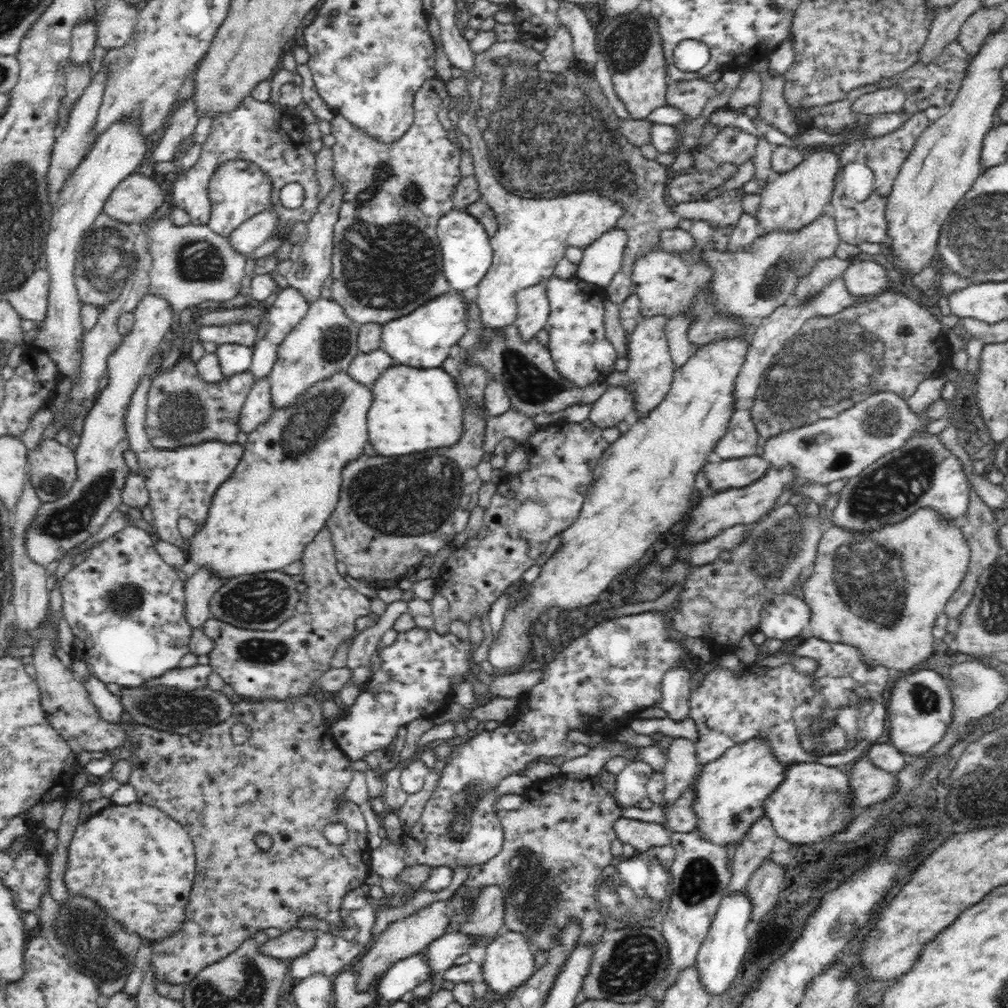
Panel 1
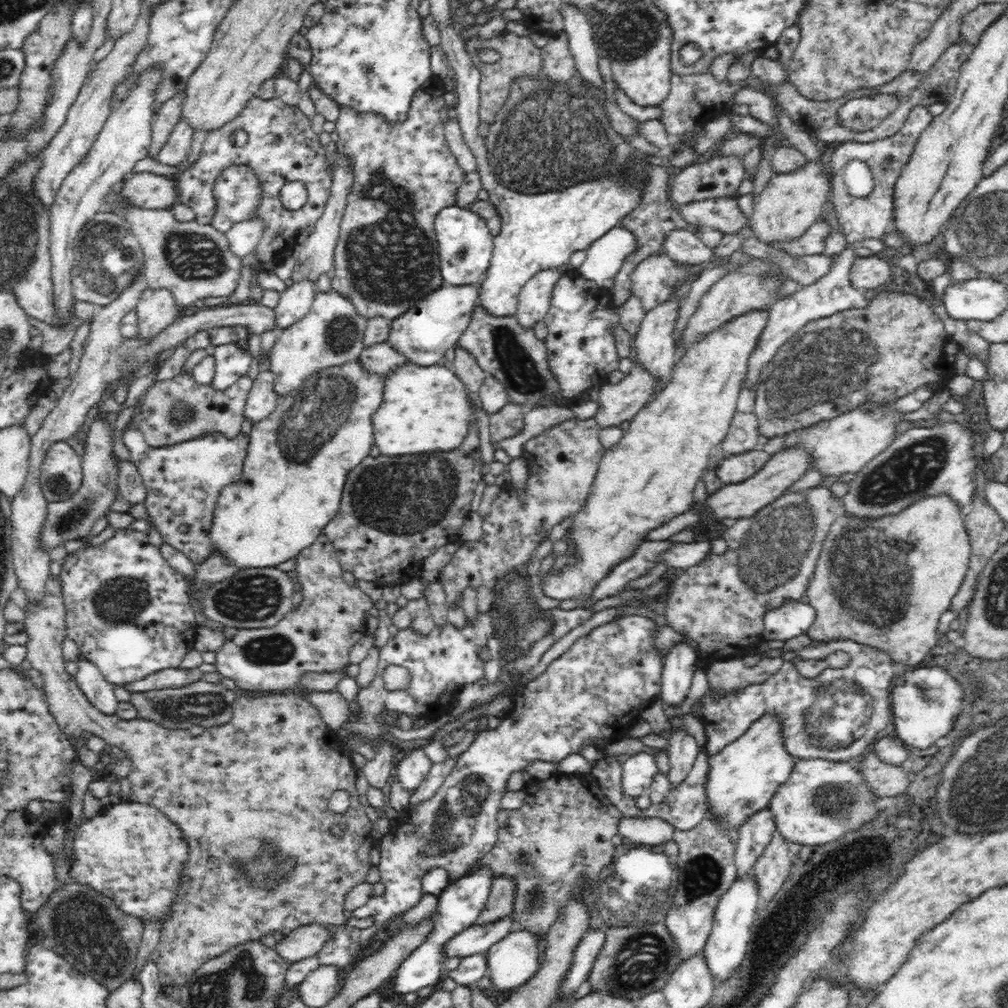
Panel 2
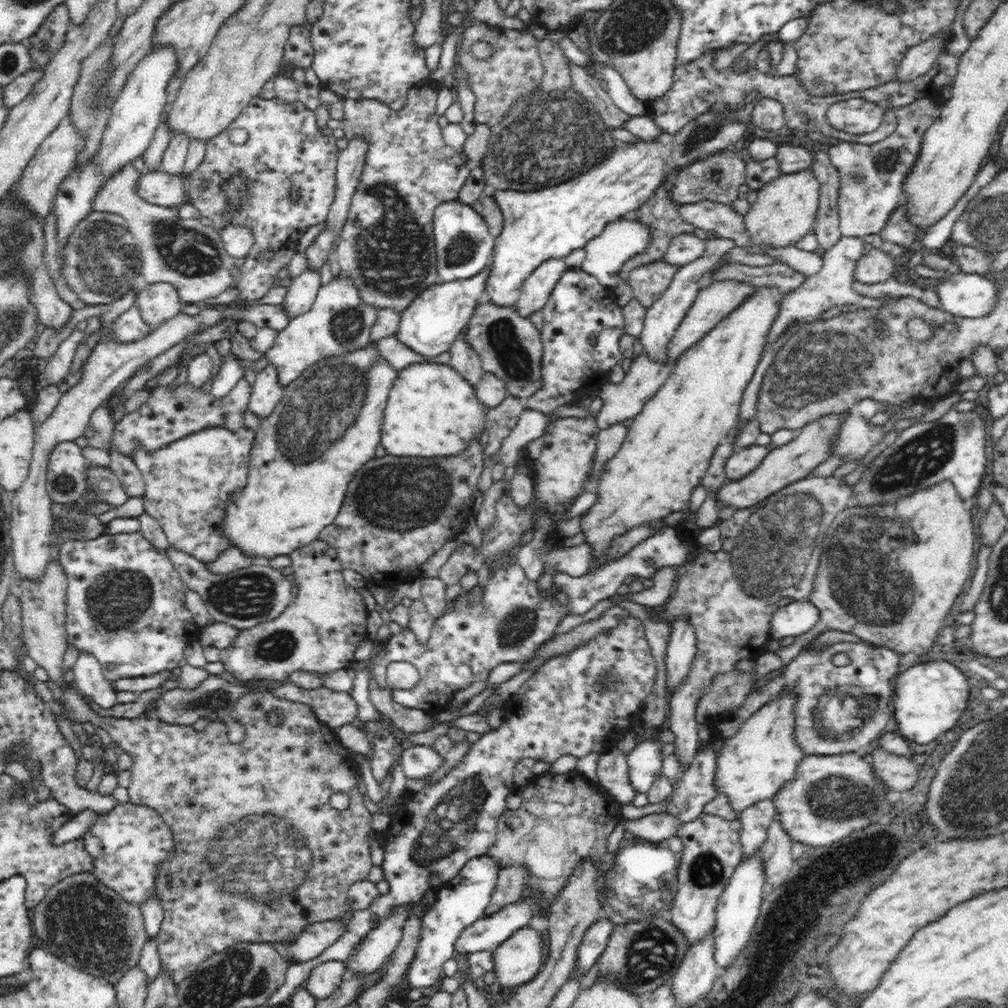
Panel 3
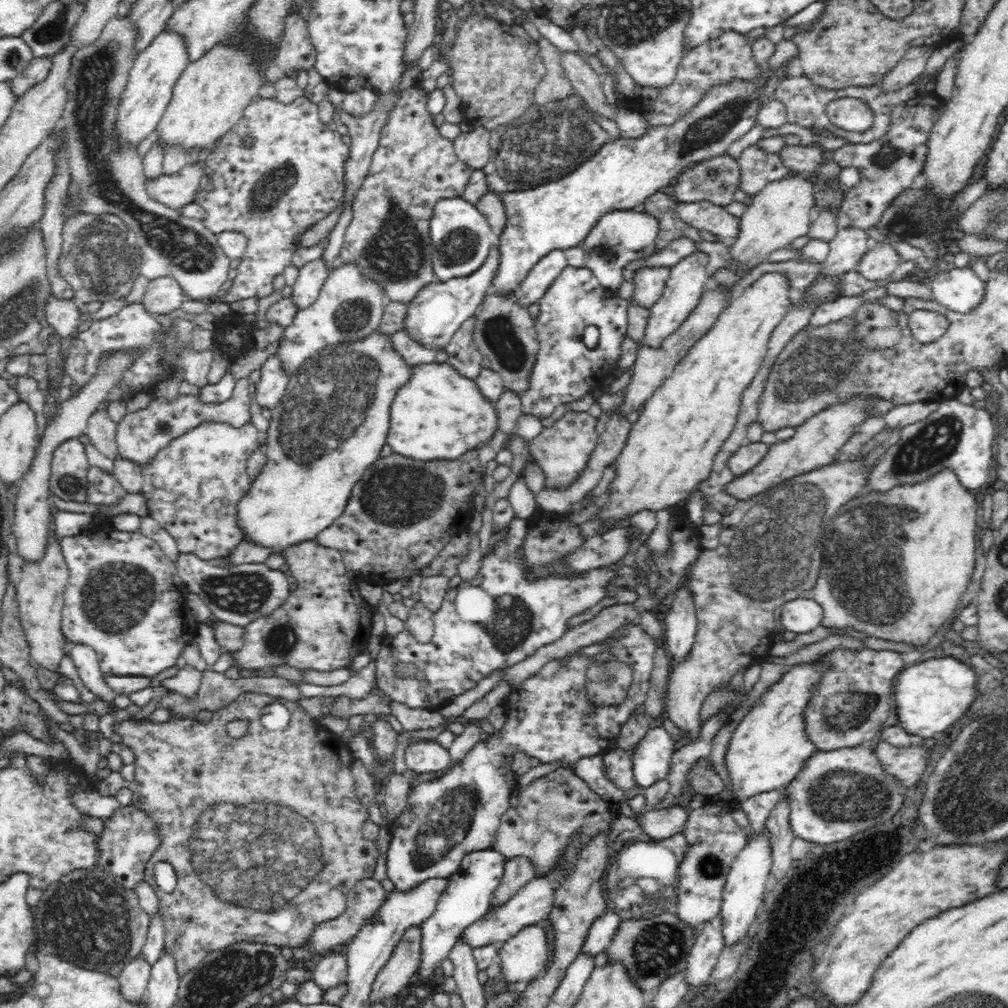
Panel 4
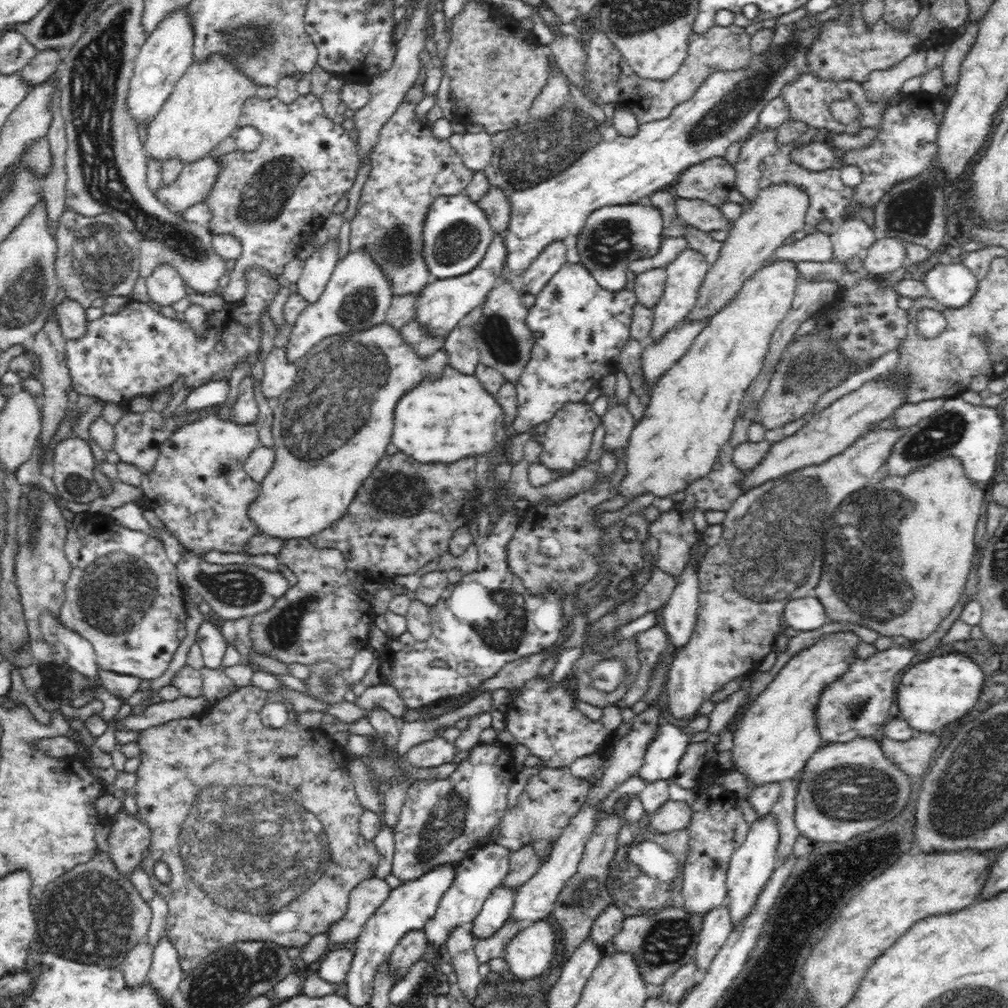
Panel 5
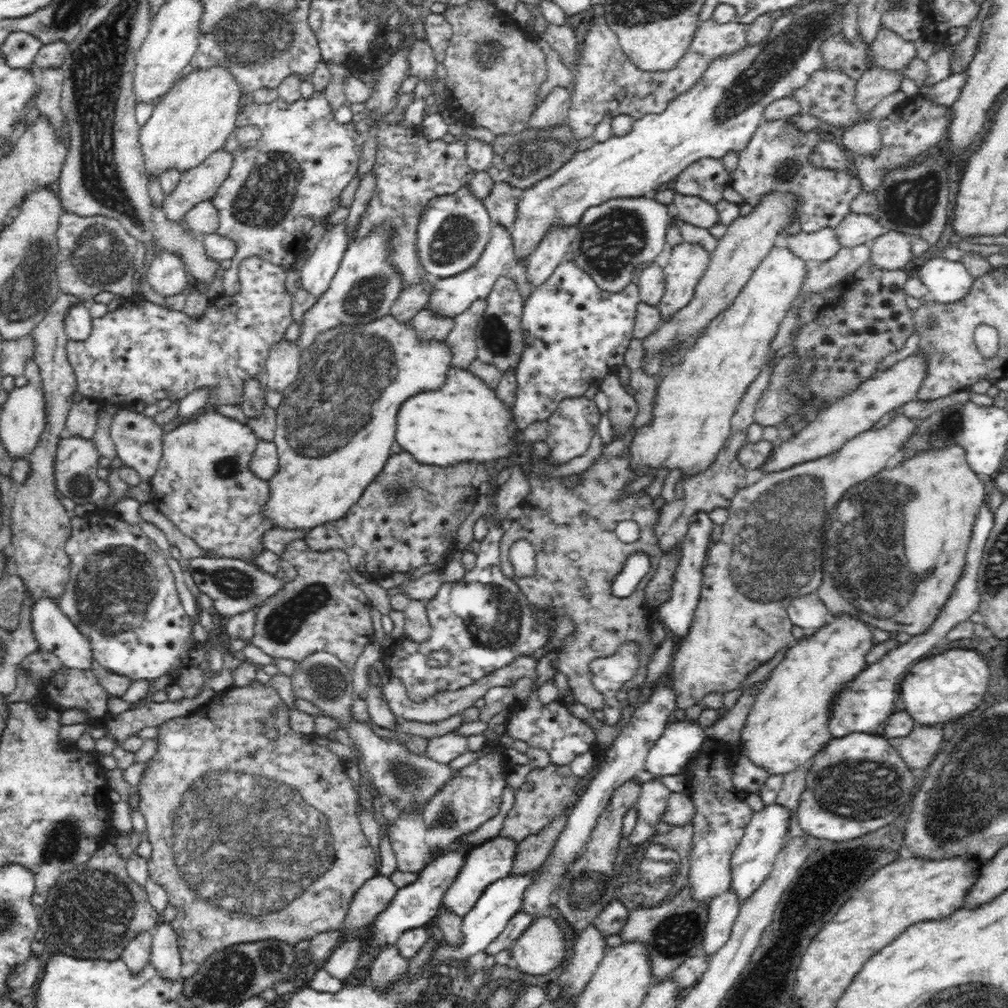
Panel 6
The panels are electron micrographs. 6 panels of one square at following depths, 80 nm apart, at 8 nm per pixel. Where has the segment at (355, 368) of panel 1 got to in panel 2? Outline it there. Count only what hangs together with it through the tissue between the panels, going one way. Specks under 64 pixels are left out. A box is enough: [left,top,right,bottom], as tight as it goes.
[357,341,407,376]

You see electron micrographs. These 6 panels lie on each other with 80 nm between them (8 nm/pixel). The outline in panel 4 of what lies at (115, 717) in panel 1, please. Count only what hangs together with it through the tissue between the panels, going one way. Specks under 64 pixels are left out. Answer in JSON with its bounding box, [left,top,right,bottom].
[66,640,117,703]

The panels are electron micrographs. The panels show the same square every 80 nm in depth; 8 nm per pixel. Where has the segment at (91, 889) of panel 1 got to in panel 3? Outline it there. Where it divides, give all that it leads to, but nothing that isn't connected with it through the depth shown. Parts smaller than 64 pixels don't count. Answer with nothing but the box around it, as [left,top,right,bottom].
[78,800,175,906]

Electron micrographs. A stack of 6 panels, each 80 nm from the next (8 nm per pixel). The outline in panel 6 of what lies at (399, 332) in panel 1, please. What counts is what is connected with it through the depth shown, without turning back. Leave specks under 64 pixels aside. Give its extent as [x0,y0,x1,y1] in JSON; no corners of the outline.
[424,226,514,318]

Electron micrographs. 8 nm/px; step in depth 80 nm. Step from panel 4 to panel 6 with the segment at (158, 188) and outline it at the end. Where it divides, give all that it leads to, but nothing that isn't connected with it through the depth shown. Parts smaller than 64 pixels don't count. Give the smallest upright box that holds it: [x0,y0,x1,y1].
[162,150,233,220]

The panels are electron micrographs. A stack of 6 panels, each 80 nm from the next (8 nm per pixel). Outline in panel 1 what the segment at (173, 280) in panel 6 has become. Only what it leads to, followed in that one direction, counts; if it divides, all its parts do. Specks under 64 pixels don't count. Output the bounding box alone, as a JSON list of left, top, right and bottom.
[24,294,173,568]

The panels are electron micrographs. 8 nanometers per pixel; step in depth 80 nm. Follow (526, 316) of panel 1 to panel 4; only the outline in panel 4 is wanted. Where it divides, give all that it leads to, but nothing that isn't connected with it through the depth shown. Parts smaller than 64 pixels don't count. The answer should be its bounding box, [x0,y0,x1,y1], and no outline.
[516,249,567,309]

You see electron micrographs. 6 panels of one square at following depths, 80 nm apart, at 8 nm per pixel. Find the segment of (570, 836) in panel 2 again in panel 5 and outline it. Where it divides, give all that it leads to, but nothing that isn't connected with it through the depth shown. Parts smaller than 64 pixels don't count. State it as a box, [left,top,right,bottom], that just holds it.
[493,766,591,865]

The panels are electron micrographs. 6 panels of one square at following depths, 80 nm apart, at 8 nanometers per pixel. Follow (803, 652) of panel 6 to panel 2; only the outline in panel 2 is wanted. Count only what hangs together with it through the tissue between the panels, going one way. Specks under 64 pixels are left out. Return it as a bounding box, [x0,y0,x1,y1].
[704,716,797,831]

